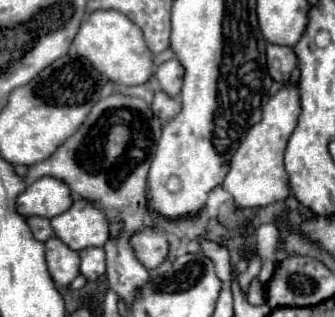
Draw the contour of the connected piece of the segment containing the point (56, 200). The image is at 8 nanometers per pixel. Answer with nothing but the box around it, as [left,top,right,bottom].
[17,179,73,219]

